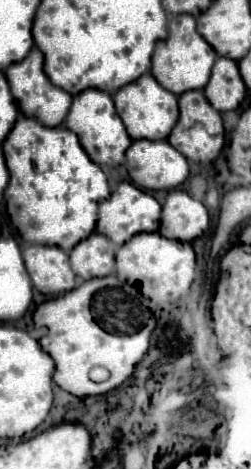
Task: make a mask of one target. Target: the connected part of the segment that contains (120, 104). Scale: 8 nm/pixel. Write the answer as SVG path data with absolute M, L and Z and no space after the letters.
M145 73L135 83L121 87L113 95L113 101L115 101L115 109L119 111L119 117L123 119L123 125L127 127L127 133L131 135L131 139L151 139L151 141L167 139L179 117L177 97L165 87L161 87L151 73Z

